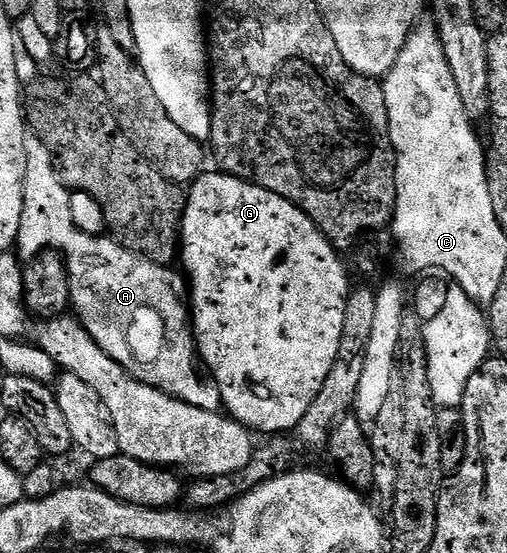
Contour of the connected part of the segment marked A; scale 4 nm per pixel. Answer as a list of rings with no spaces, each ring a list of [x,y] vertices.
[[[30,136],[24,144],[24,156],[24,208],[20,216],[17,253],[29,260],[45,250],[56,250],[65,258],[70,273],[70,304],[73,313],[88,336],[92,336],[100,349],[108,352],[108,356],[119,362],[132,377],[154,390],[163,390],[165,394],[184,404],[204,408],[204,412],[221,411],[222,396],[217,382],[209,377],[202,378],[200,355],[196,349],[196,335],[188,305],[188,286],[183,275],[173,274],[173,269],[124,248],[109,236],[85,234],[83,230],[76,228],[72,220],[71,191],[62,182],[53,152],[38,138]]]

